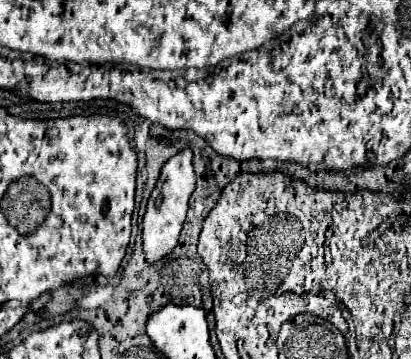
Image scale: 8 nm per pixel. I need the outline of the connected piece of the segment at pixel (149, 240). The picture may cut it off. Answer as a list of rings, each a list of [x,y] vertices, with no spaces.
[[[184,149],[166,161],[148,201],[148,209],[144,215],[144,255],[148,263],[160,261],[178,245],[182,223],[188,211],[188,199],[194,191],[194,185],[196,185],[196,175],[192,169],[192,151]]]

